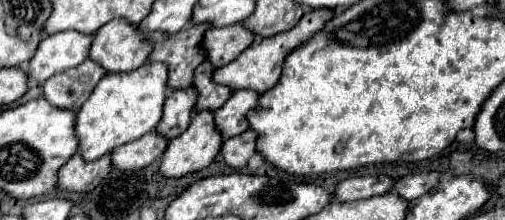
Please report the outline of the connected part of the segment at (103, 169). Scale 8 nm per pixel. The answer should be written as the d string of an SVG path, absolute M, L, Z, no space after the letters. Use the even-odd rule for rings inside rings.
M74 154L58 170L58 188L66 192L90 192L94 190L110 172L110 156L86 164L78 154Z

